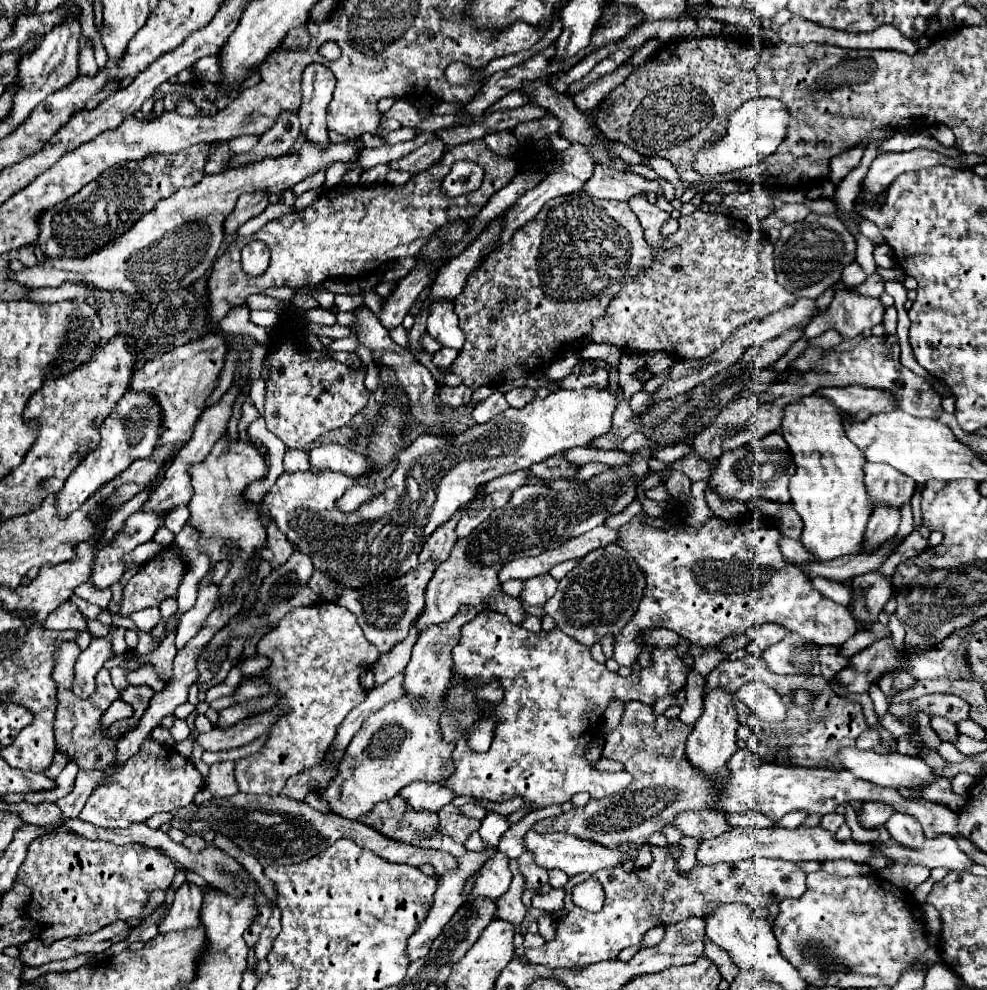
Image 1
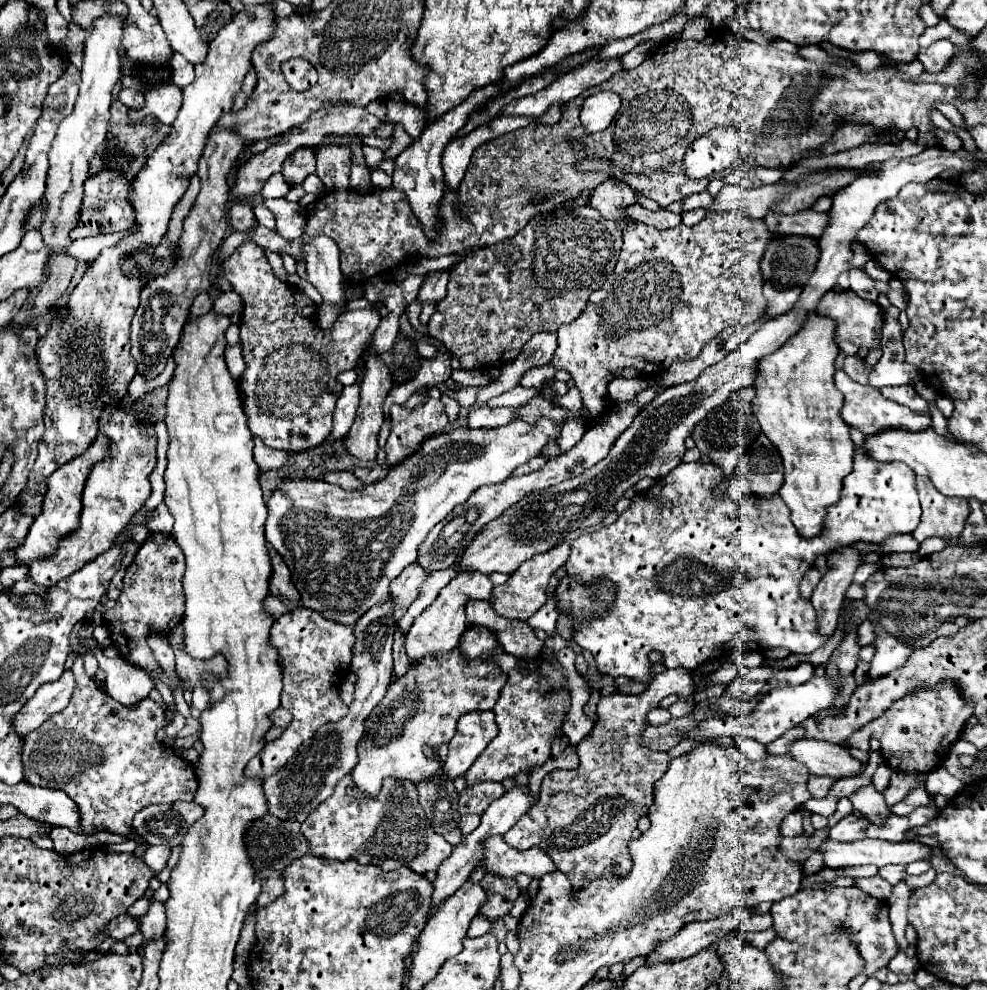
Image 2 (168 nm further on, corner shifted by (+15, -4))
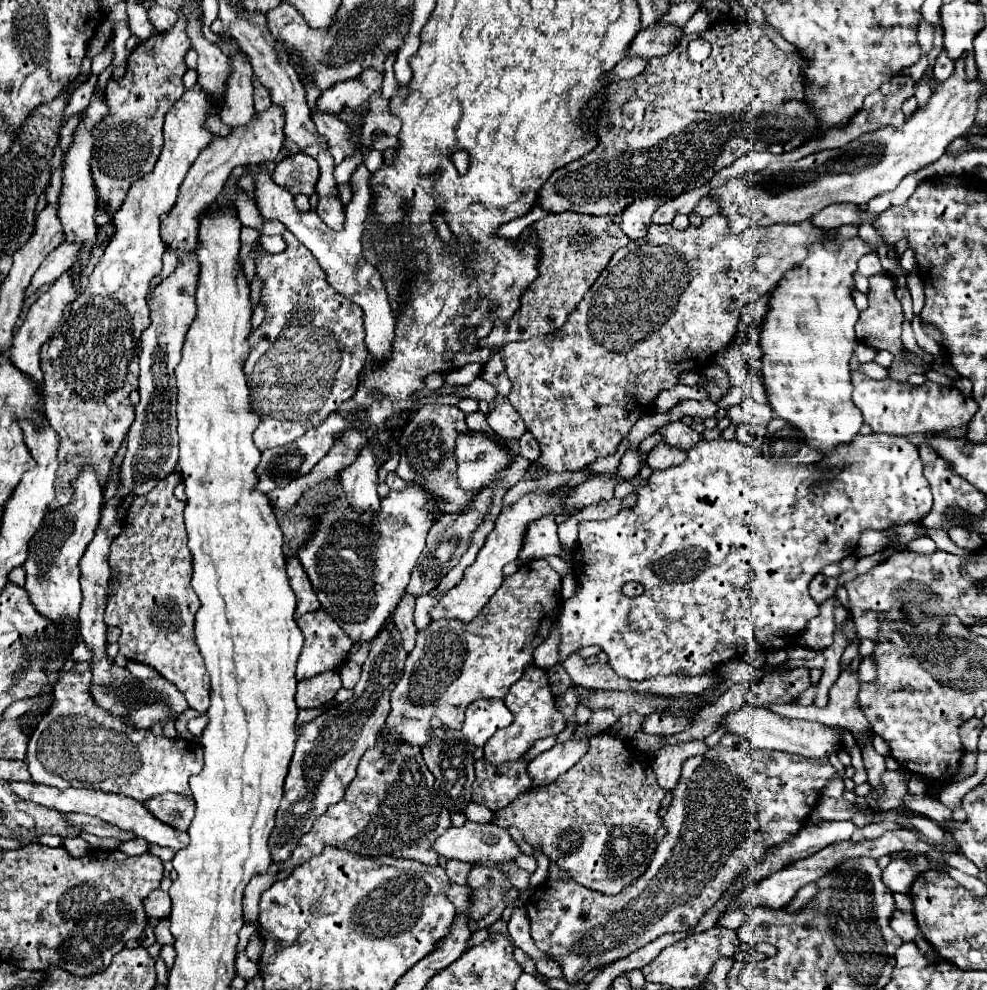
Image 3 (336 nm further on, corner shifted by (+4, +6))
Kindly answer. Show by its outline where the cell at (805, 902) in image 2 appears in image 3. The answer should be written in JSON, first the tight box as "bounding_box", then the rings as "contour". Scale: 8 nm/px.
{"bounding_box":[892,911,918,941],"contour":[[[896,911],[892,917],[892,929],[902,937],[902,941],[914,941],[918,935],[918,923],[912,913]]]}

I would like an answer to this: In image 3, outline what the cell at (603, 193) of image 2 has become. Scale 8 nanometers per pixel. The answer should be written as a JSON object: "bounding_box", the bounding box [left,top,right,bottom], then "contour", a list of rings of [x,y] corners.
{"bounding_box":[620,197,662,241],"contour":[[[644,197],[644,199],[636,199],[630,207],[626,207],[624,213],[620,215],[620,229],[624,231],[624,235],[632,241],[644,237],[652,223],[650,217],[660,207],[660,203],[662,199],[658,197]]]}

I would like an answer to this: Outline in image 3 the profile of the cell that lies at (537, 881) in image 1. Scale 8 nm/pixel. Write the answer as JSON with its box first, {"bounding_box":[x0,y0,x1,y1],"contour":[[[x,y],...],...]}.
{"bounding_box":[468,867,512,931],"contour":[[[472,867],[468,873],[468,883],[472,891],[472,911],[468,911],[468,927],[472,931],[488,929],[494,925],[506,903],[504,893],[512,889],[508,877],[496,867]]]}

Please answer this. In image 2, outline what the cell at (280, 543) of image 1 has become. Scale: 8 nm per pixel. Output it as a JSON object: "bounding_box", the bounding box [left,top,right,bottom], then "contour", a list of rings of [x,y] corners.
{"bounding_box":[269,547,299,609],"contour":[[[273,547],[269,549],[269,555],[271,555],[271,565],[273,565],[273,577],[269,583],[269,591],[273,595],[287,597],[291,601],[291,609],[297,609],[299,607],[299,593],[297,593],[295,585],[291,583],[291,573],[289,573],[283,557]]]}

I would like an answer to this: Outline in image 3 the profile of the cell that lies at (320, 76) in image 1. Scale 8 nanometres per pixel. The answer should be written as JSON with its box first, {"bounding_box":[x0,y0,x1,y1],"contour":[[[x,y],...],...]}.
{"bounding_box":[272,153,318,197],"contour":[[[296,153],[280,161],[272,173],[272,181],[290,191],[294,197],[296,195],[312,195],[318,179],[318,163],[304,155]]]}

